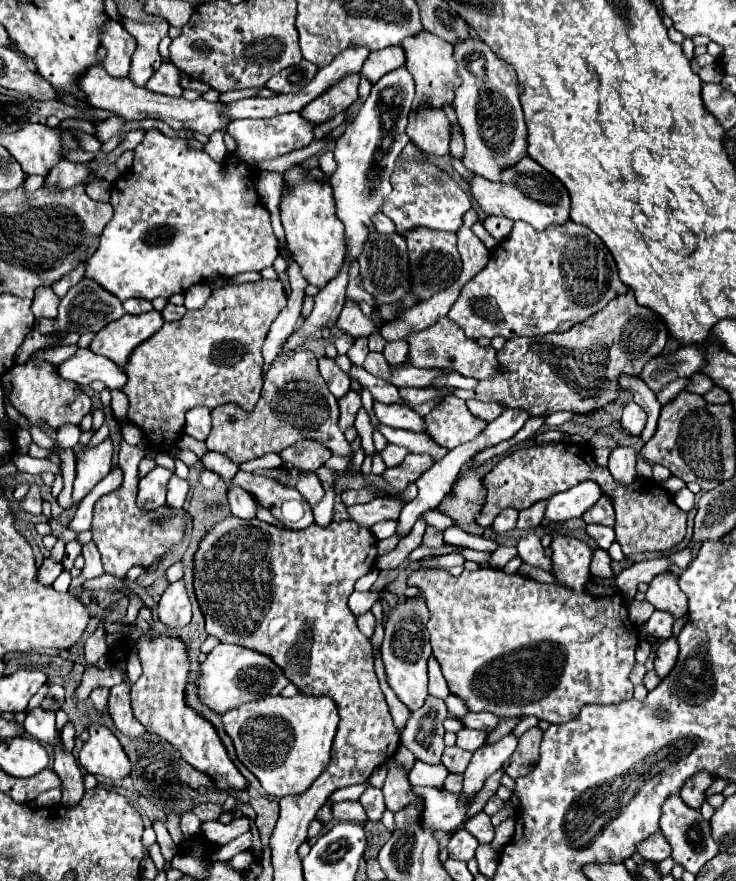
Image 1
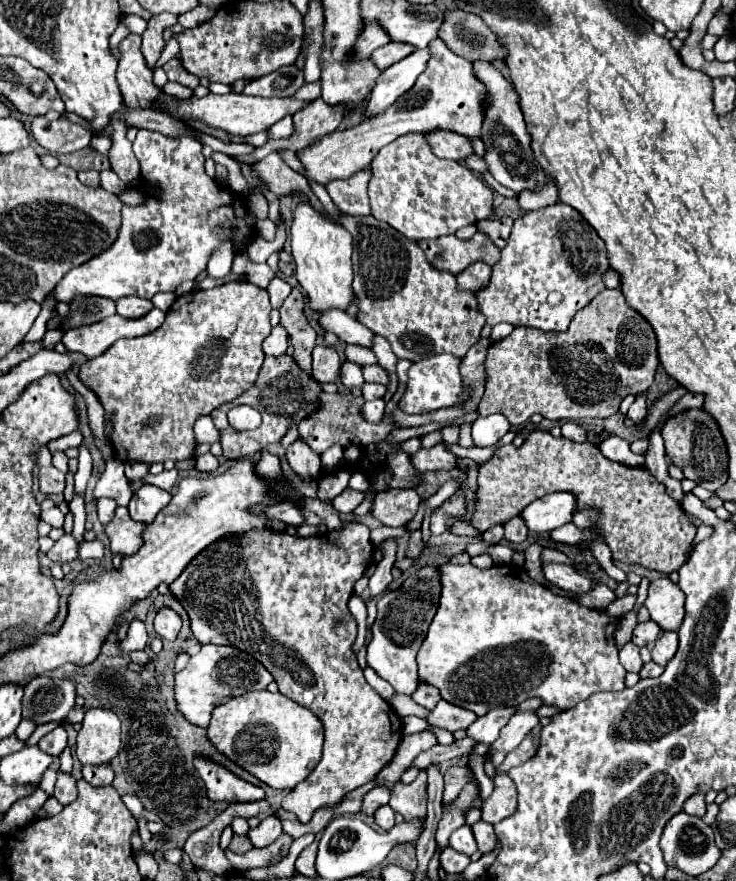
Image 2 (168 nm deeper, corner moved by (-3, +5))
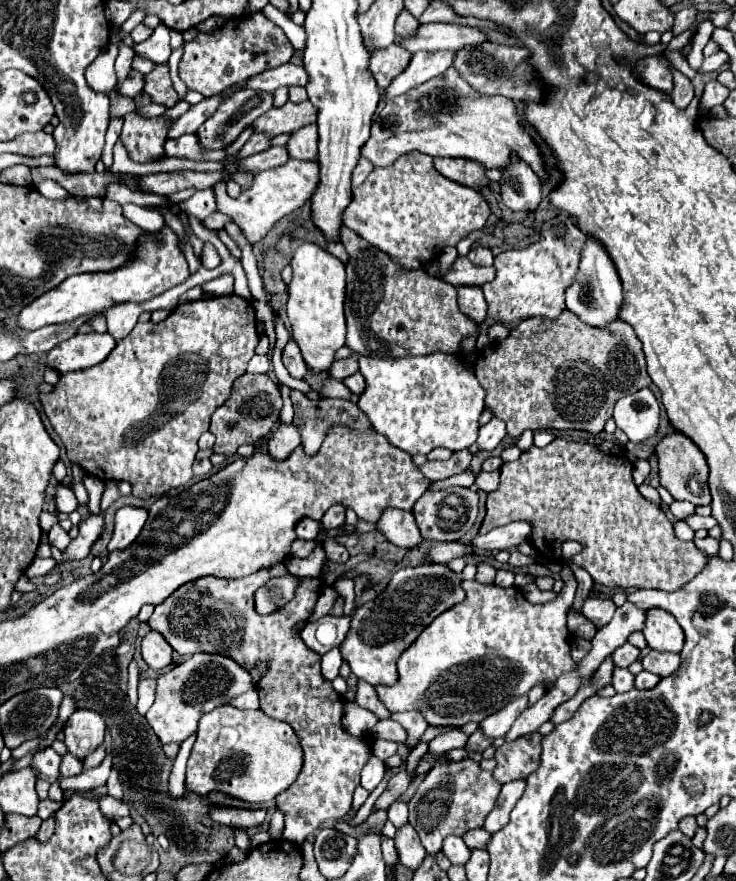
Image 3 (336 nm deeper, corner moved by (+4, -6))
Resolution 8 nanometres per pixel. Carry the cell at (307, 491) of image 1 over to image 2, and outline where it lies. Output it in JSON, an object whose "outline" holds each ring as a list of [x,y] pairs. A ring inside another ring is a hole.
{"outline":[[[297,439],[289,449],[287,449],[287,461],[291,465],[291,469],[307,479],[307,481],[313,481],[313,479],[319,479],[319,473],[321,473],[321,457],[311,451],[311,447],[307,443],[303,443],[303,439]]]}

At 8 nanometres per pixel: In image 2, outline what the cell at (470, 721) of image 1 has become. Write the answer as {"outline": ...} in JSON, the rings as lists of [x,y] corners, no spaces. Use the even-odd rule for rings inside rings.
{"outline":[[[439,701],[431,713],[425,717],[425,721],[433,727],[441,727],[441,729],[447,729],[447,731],[457,731],[457,729],[467,729],[473,721],[477,719],[475,713],[471,711],[465,711],[457,705],[451,705],[451,703],[445,703],[445,701]]]}

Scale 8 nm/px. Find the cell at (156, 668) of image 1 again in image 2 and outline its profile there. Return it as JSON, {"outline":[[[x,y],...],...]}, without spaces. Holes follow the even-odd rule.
{"outline":[[[195,757],[195,767],[207,787],[207,797],[211,801],[249,803],[249,801],[265,799],[265,791],[261,787],[255,787],[255,785],[235,777],[231,771],[223,769],[221,765],[217,765],[205,757]]]}

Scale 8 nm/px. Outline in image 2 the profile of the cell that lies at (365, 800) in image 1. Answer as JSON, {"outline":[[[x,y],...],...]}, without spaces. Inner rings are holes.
{"outline":[[[383,805],[383,807],[379,807],[377,809],[377,813],[373,815],[373,819],[375,819],[375,823],[381,827],[381,829],[385,829],[385,831],[389,831],[393,825],[395,825],[395,811],[389,807],[389,805]]]}

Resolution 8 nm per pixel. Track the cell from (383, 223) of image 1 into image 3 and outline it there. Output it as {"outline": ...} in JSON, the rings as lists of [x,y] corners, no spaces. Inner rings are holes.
{"outline":[[[360,158],[360,162],[358,162],[358,166],[354,168],[354,172],[352,172],[352,188],[358,188],[364,180],[366,180],[366,176],[372,172],[372,164],[366,160],[366,158]]]}

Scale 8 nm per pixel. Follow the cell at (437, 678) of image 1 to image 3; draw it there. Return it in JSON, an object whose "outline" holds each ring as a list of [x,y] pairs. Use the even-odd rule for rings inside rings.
{"outline":[[[410,710],[410,712],[398,712],[392,714],[392,718],[396,722],[400,722],[406,730],[408,730],[408,742],[406,744],[416,744],[416,740],[424,734],[424,730],[428,728],[428,722],[424,720],[424,716],[418,710]]]}

